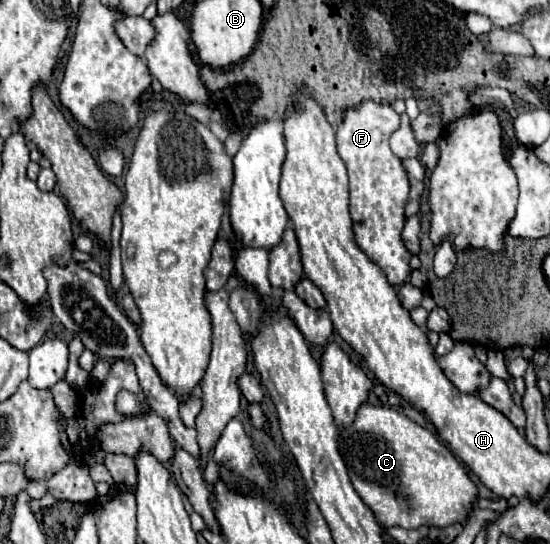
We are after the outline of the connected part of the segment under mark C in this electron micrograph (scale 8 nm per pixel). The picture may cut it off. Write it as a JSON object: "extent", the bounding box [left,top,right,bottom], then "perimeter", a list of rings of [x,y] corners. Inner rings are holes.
{"extent":[339,404,479,528],"perimeter":[[[363,404],[355,422],[339,432],[339,448],[353,488],[383,528],[445,528],[469,522],[479,494],[477,484],[431,430],[411,422],[405,414],[389,406]]]}

